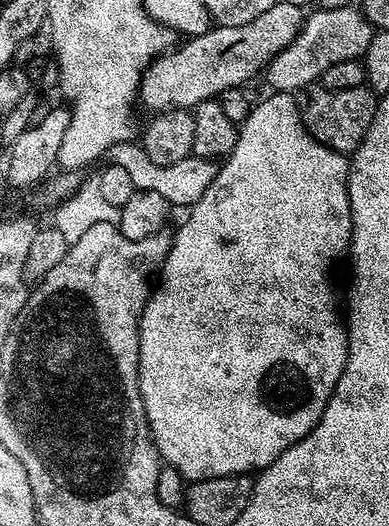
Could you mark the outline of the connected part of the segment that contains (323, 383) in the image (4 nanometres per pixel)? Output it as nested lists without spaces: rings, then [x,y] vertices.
[[[273,92],[269,94],[266,100],[261,100],[252,105],[249,110],[249,116],[246,117],[244,123],[240,125],[237,133],[237,141],[235,142],[235,150],[231,150],[231,154],[218,167],[215,178],[211,182],[211,186],[207,186],[207,190],[199,198],[199,202],[195,202],[188,209],[185,221],[173,232],[173,241],[171,242],[171,250],[167,254],[167,258],[161,264],[159,269],[159,279],[156,281],[155,287],[149,293],[149,299],[145,302],[145,308],[141,311],[141,319],[137,322],[137,338],[139,340],[139,348],[137,350],[137,392],[141,396],[143,402],[143,410],[145,417],[149,423],[149,435],[153,441],[153,445],[157,447],[157,454],[161,457],[166,465],[173,467],[184,477],[186,481],[206,480],[207,478],[219,478],[220,476],[240,476],[242,474],[253,474],[258,470],[271,466],[271,462],[275,462],[275,458],[279,458],[279,454],[283,454],[283,450],[287,450],[291,446],[295,446],[295,442],[299,442],[307,435],[310,430],[319,422],[319,418],[323,414],[323,410],[327,406],[329,399],[333,397],[335,386],[339,382],[339,378],[345,369],[347,362],[347,354],[349,353],[349,333],[346,325],[343,323],[343,316],[337,313],[337,296],[333,293],[333,280],[329,275],[333,272],[333,267],[337,264],[337,259],[348,253],[349,240],[353,237],[353,223],[351,222],[351,202],[349,201],[349,160],[346,153],[336,152],[315,139],[311,133],[305,129],[305,123],[301,120],[299,104],[290,93]]]

